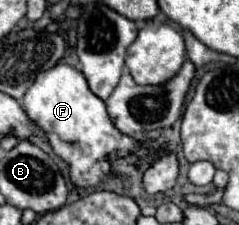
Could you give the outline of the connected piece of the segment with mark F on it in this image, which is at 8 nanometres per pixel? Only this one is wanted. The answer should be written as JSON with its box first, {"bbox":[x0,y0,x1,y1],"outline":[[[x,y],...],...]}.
{"bbox":[23,63,135,187],"outline":[[[59,63],[53,69],[49,69],[47,73],[39,73],[39,77],[33,81],[33,85],[27,89],[25,97],[23,97],[23,109],[29,115],[31,121],[35,121],[47,137],[47,143],[53,147],[53,151],[69,163],[71,169],[71,181],[79,187],[93,187],[97,185],[101,179],[109,177],[109,163],[105,161],[107,153],[119,153],[119,155],[127,155],[131,151],[135,151],[135,141],[129,139],[127,135],[121,135],[113,121],[107,117],[105,111],[105,103],[95,97],[87,85],[87,79],[83,77],[81,71],[77,71],[75,67],[67,65],[67,63]]]}

